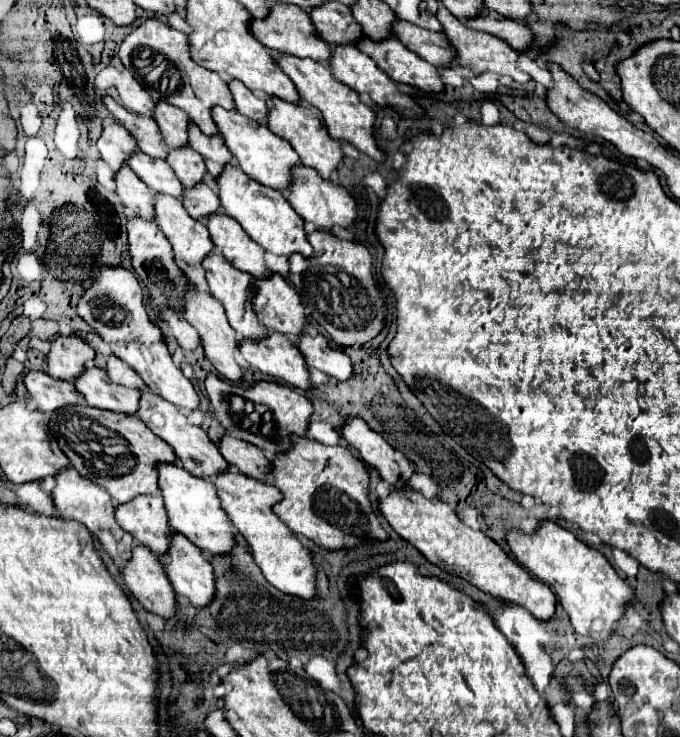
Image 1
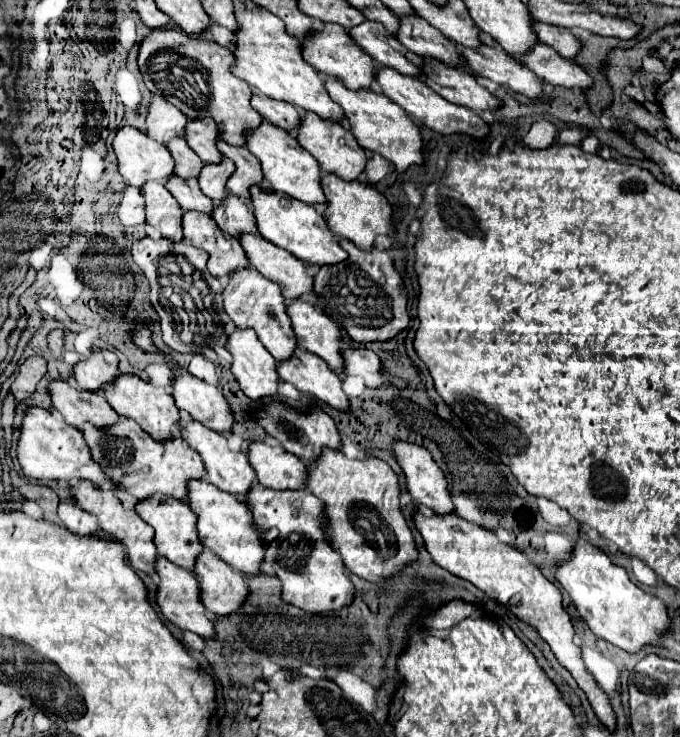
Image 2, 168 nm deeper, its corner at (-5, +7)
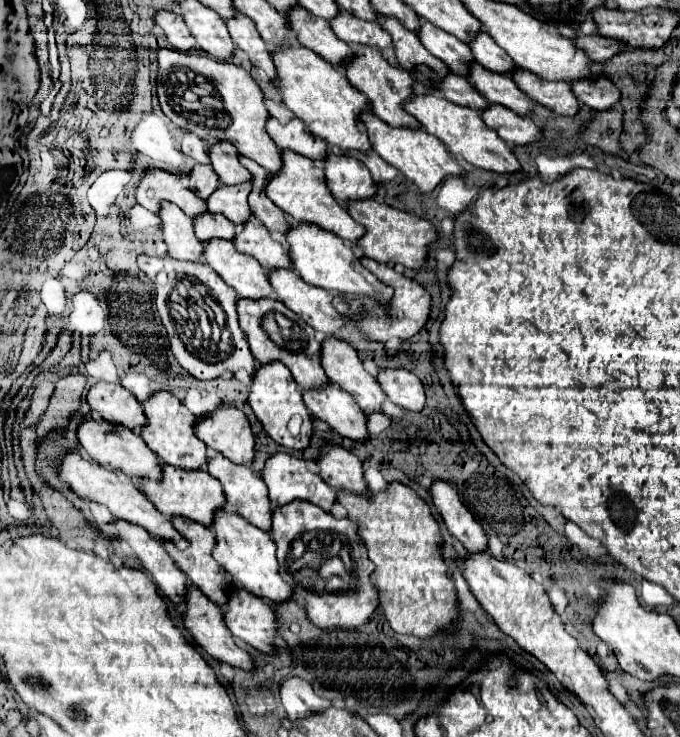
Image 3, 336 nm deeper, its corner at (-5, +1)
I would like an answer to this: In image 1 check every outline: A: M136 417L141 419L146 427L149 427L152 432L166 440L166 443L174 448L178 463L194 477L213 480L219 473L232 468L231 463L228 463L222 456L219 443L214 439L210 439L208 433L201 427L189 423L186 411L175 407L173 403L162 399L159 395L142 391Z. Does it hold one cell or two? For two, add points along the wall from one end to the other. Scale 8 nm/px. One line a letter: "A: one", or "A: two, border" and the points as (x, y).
A: one

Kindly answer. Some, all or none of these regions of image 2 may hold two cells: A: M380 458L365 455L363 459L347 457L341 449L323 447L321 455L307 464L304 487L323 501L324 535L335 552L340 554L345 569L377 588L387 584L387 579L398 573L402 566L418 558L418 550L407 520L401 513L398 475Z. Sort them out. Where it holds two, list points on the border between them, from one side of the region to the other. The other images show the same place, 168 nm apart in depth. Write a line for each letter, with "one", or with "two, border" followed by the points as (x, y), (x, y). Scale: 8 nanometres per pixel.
A: one

